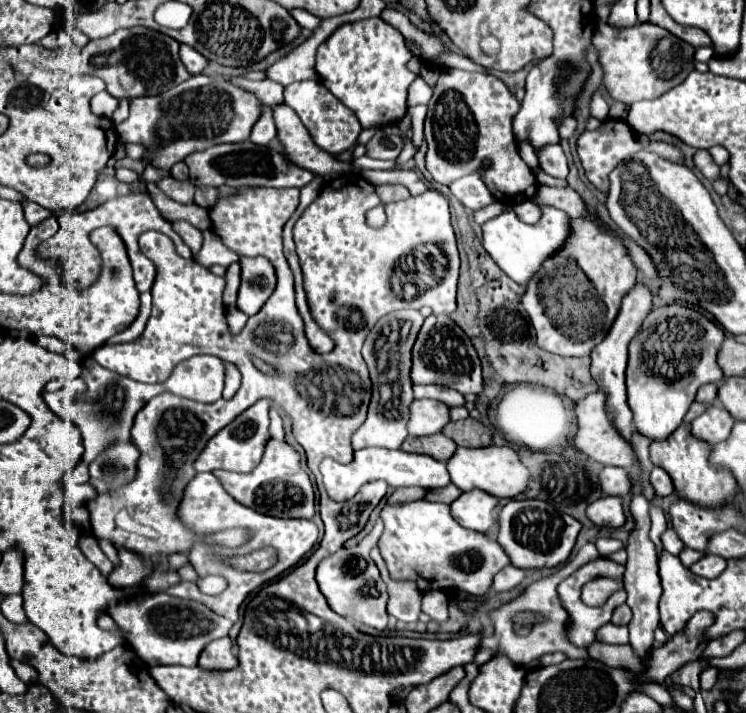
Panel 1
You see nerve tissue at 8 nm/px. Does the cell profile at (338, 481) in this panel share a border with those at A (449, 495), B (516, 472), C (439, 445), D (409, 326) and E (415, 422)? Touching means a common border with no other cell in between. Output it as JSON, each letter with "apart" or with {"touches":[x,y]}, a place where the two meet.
{"A":{"touches":[439,487]},"B":{"touches":[448,472]},"C":{"touches":[424,454]},"D":{"touches":[378,446]},"E":"apart"}

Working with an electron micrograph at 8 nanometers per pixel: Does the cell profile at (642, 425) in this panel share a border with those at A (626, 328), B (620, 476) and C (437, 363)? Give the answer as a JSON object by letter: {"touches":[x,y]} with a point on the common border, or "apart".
{"A":{"touches":[626,368]},"B":"apart","C":"apart"}

